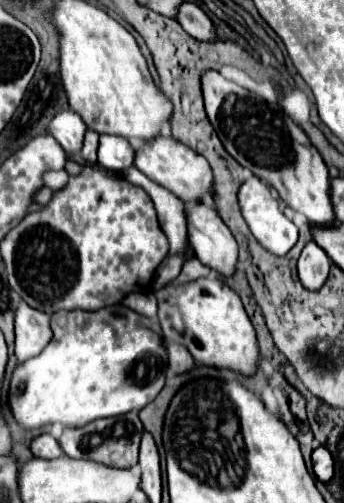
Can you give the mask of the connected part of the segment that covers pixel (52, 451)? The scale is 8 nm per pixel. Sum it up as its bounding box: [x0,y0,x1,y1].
[30,433,62,459]

